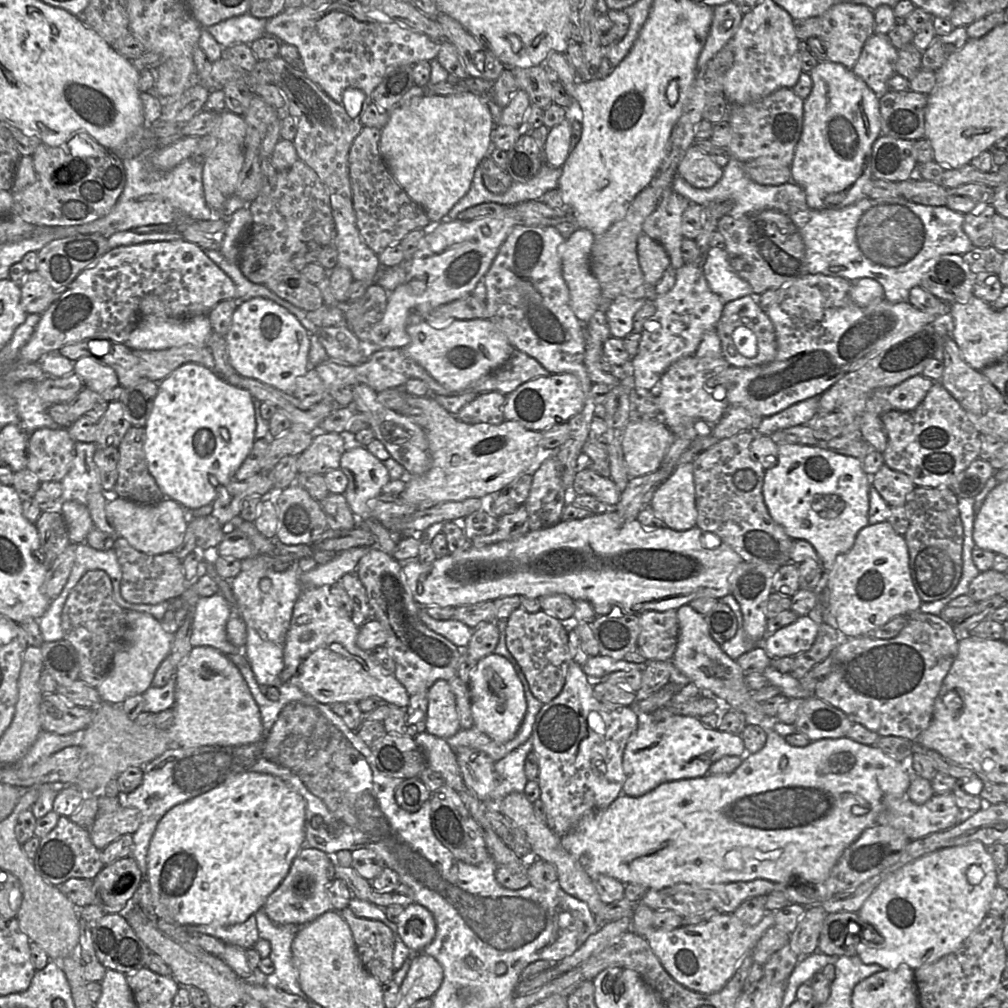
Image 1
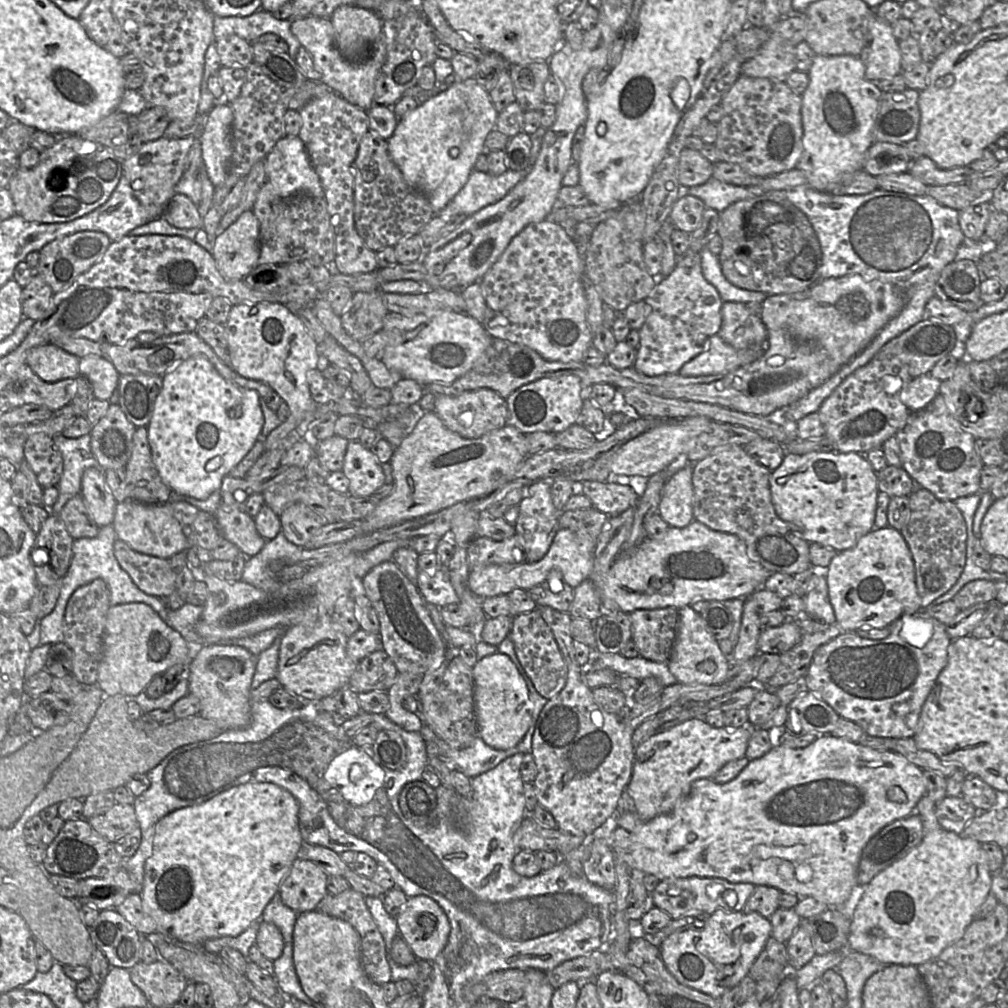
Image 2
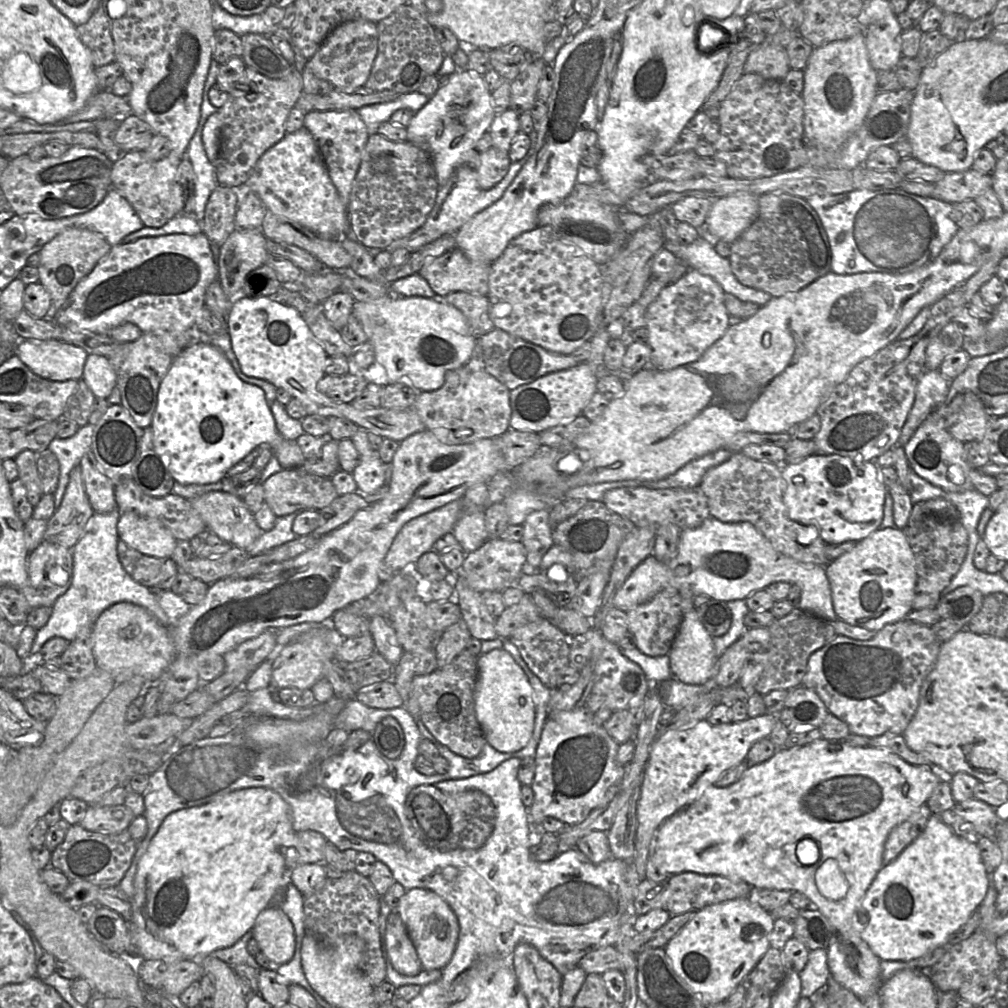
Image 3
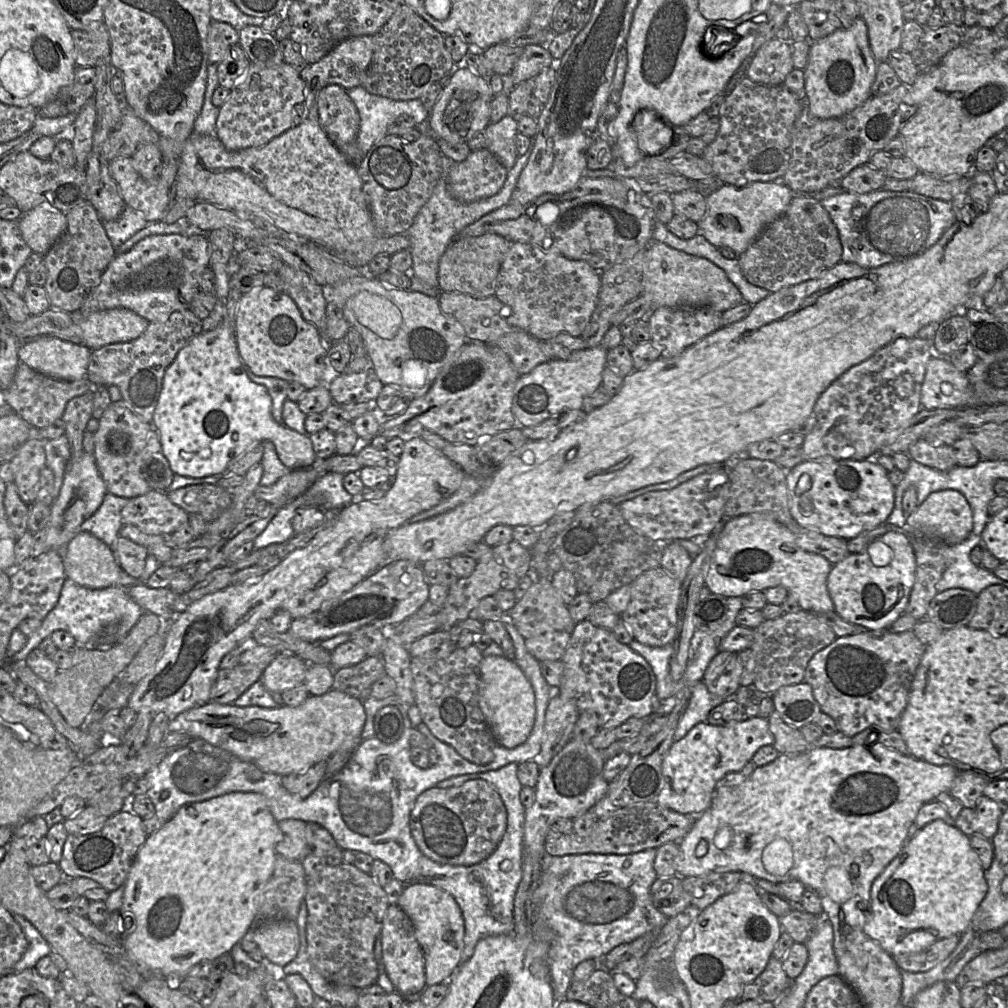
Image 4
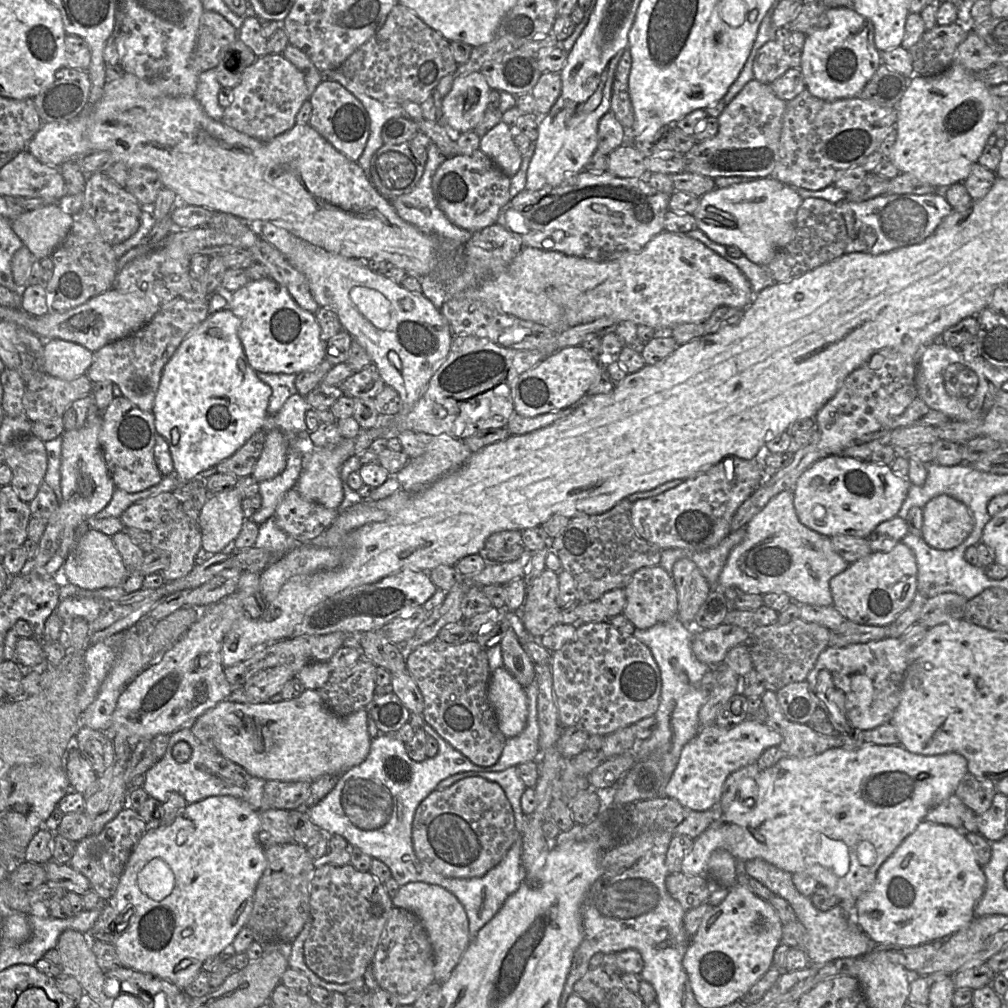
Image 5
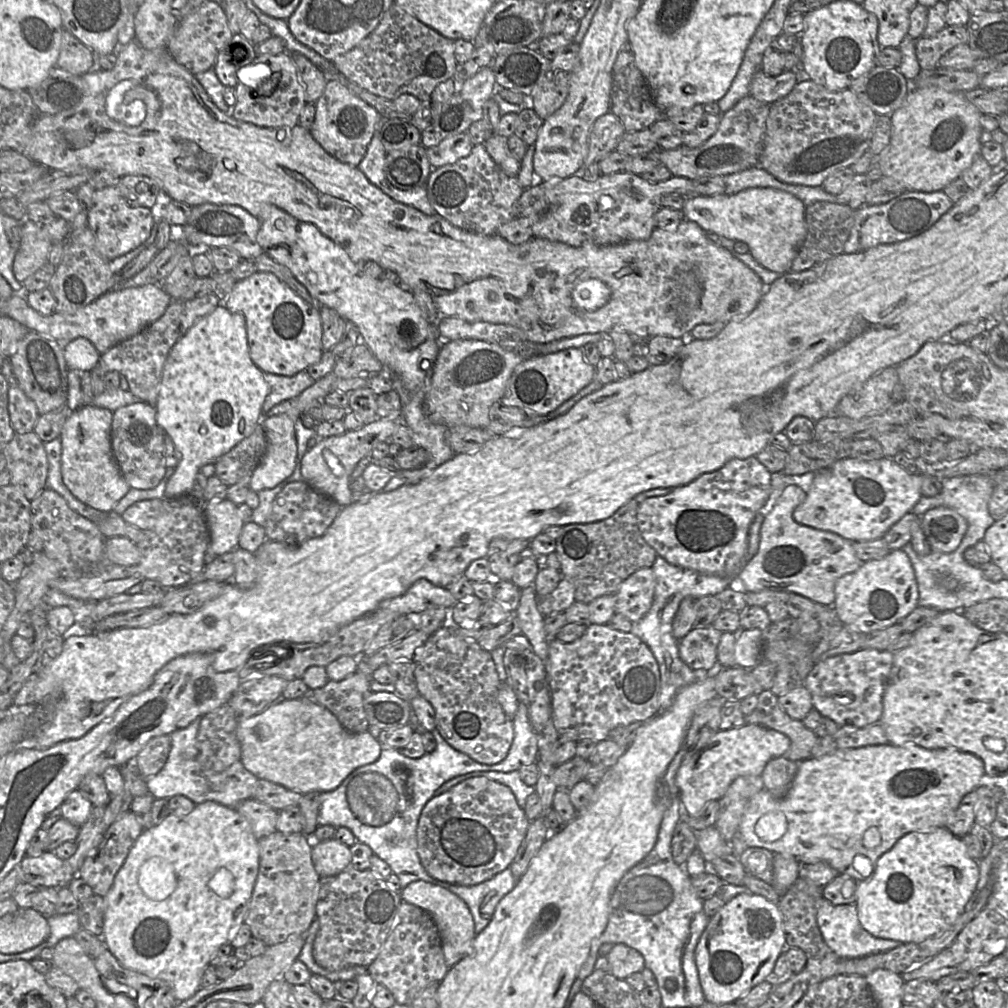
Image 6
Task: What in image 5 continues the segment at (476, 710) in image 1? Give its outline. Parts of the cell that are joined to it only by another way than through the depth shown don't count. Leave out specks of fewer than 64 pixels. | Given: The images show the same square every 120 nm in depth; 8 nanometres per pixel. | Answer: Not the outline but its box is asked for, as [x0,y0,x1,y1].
[488,666,527,739]

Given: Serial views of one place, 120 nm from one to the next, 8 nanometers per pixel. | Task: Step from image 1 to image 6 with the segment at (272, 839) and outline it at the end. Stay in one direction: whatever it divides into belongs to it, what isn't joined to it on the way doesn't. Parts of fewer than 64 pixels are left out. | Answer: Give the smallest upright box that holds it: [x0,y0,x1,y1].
[102,801,259,1003]

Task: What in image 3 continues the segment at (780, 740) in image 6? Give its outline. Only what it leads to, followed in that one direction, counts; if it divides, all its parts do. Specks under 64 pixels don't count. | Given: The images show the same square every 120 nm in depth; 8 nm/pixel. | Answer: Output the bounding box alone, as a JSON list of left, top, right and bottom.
[634,714,778,880]

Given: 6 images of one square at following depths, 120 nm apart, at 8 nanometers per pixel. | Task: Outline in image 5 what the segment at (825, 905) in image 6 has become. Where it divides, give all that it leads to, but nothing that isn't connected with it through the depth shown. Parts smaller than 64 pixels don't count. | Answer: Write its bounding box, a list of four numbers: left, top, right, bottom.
[794,893,878,964]

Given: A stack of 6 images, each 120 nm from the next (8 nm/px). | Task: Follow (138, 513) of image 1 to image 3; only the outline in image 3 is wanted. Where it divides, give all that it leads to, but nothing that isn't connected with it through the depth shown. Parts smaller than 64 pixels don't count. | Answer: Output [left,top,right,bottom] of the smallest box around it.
[117,511,177,560]

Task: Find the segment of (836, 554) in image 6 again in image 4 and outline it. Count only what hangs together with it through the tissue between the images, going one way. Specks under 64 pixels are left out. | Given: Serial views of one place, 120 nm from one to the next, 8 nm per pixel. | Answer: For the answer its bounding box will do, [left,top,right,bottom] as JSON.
[705,513,834,613]

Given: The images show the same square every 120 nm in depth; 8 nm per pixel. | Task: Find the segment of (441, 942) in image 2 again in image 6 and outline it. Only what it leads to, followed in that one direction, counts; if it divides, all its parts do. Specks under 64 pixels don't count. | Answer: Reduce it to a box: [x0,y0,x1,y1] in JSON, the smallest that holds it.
[400,880,475,968]

